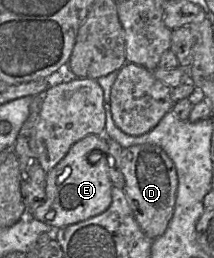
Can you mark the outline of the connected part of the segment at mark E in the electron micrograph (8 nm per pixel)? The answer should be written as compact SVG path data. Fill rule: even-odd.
M91 134L74 143L66 156L47 173L45 202L35 209L31 216L54 227L63 228L106 211L112 202L113 188L106 158L108 151L108 139L104 135ZM92 150L99 150L103 153L103 157L97 163L88 161L88 155ZM67 166L71 168L71 173L63 183L60 183L59 174Z

